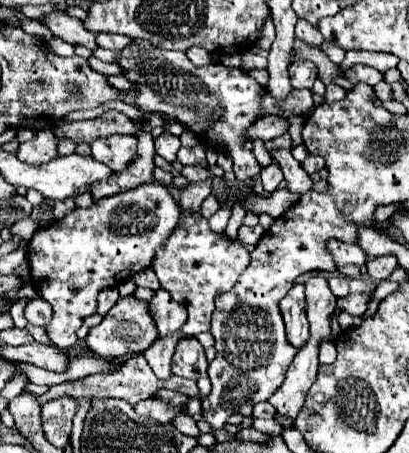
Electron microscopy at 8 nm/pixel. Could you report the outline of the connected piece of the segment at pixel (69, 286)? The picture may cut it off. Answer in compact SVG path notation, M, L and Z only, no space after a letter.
M147 182L141 188L119 192L95 202L91 208L75 208L61 220L53 220L47 228L39 228L27 244L27 258L31 268L31 278L41 298L53 306L53 318L45 332L51 342L67 350L77 342L77 330L89 314L97 312L97 296L105 288L115 288L119 282L151 266L155 248L173 232L181 208L171 196L169 188L159 182Z

